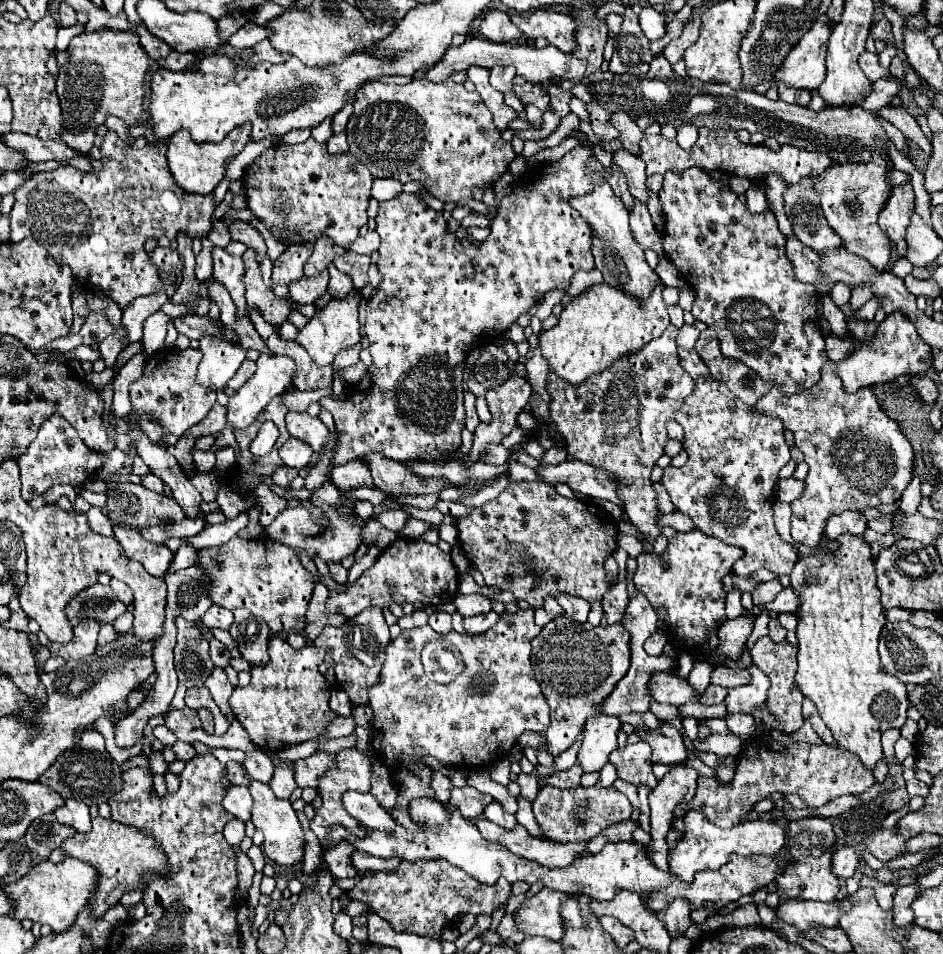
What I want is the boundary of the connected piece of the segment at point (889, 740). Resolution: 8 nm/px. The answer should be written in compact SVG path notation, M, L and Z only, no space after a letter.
M887 729L887 731L883 733L883 751L885 751L885 759L889 759L889 761L895 759L893 745L895 745L895 741L897 741L899 735L901 735L899 729Z

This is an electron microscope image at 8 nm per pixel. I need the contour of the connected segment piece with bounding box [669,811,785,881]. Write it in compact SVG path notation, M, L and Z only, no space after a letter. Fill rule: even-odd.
M687 811L685 825L687 825L687 831L685 831L683 839L677 843L677 847L669 855L669 867L683 881L691 881L693 873L697 873L697 871L723 867L727 863L729 853L775 857L785 845L785 829L777 821L749 819L731 829L721 829L715 823L711 823L701 811Z

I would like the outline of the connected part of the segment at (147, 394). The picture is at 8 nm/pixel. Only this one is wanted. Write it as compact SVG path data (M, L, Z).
M171 347L165 349L165 353L157 353L147 359L143 375L135 383L131 383L129 393L135 409L147 411L169 433L181 437L187 429L191 429L193 425L197 425L201 419L207 417L209 409L215 403L215 391L197 383L197 367L203 357L201 349L189 347L185 351L179 351Z

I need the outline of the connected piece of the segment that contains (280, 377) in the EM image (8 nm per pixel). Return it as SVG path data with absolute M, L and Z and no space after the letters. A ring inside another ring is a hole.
M261 353L259 359L257 359L257 371L255 371L255 375L227 403L227 421L231 423L231 427L233 429L245 429L245 427L249 427L255 421L255 417L259 415L259 411L275 395L283 395L287 391L287 387L291 385L293 373L295 373L295 361L291 361L291 357L273 355L273 353Z

